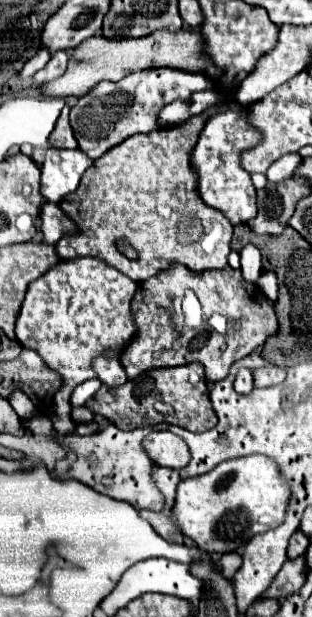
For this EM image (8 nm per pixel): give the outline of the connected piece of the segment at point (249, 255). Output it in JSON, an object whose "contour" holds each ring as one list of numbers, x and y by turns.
{"contour":[[244,246,242,252,240,252,240,268,242,268,242,274,244,274,244,280,256,284,260,272,262,272,262,264,260,264,260,254,258,254,258,248,256,246]]}

